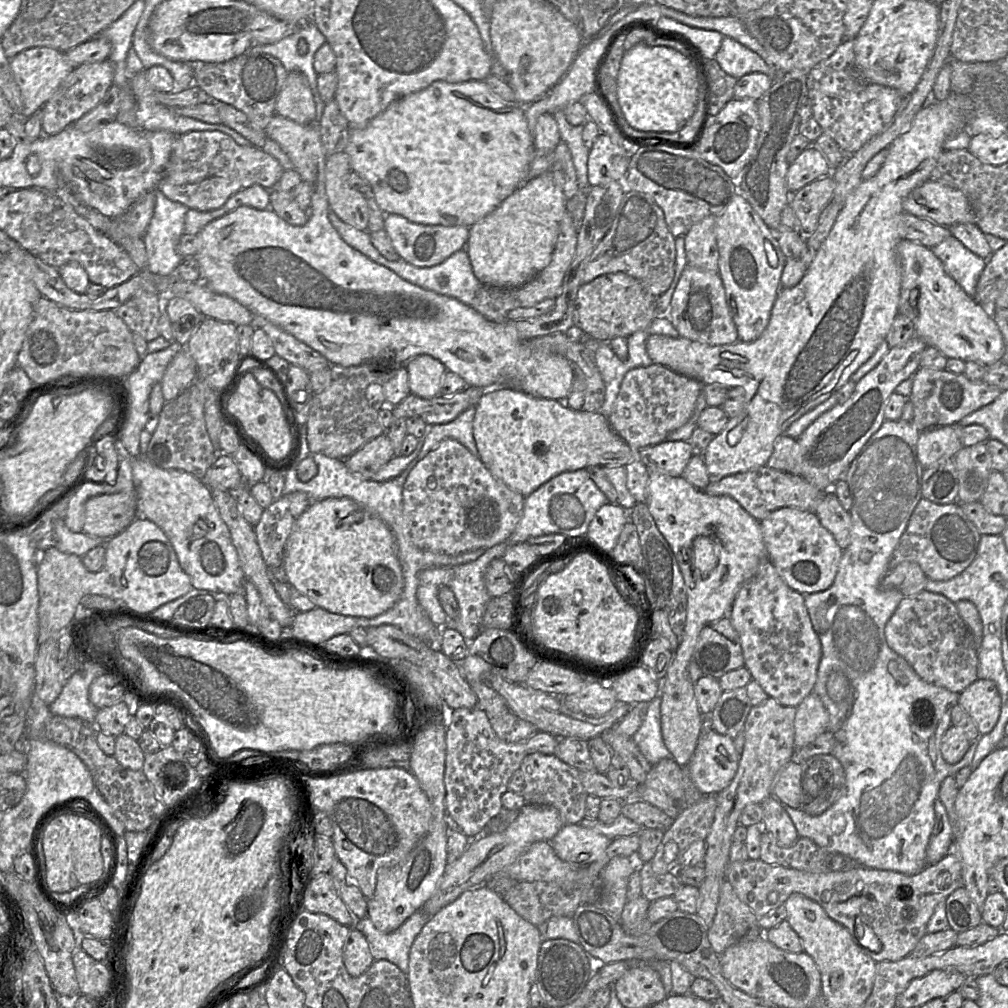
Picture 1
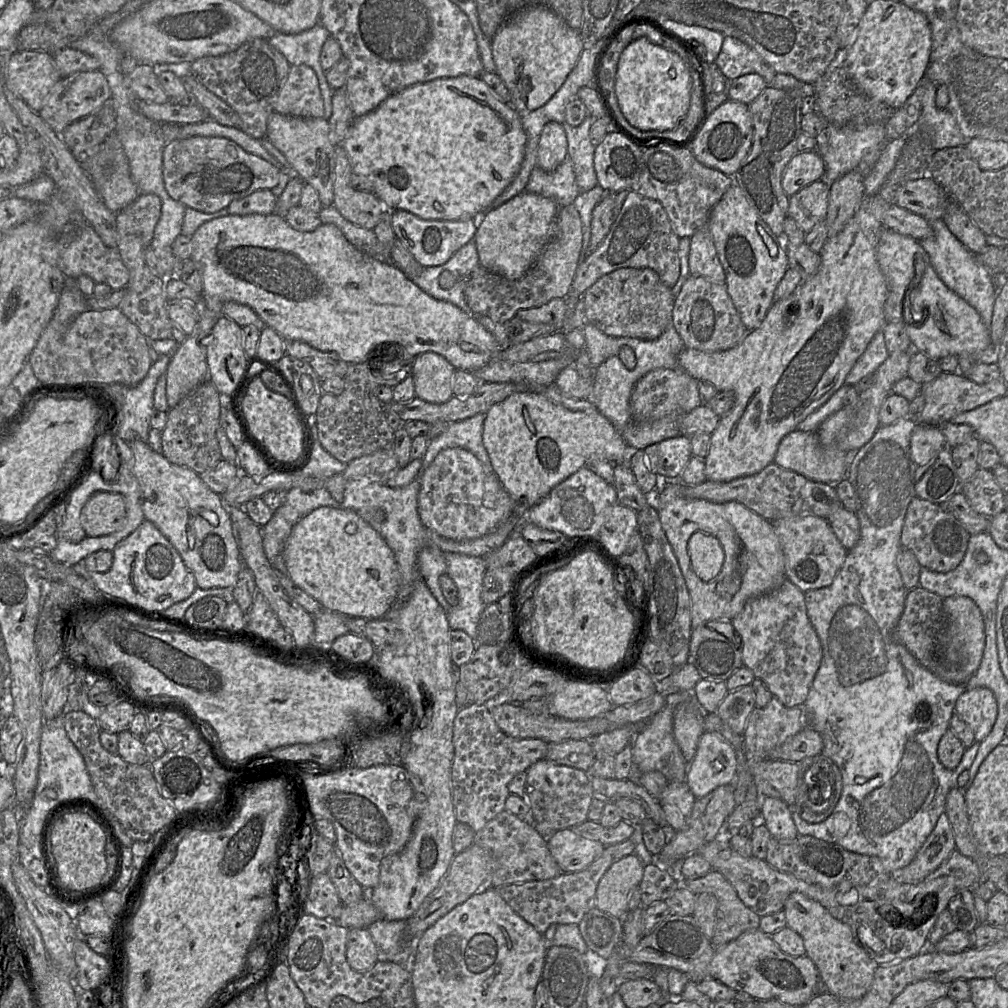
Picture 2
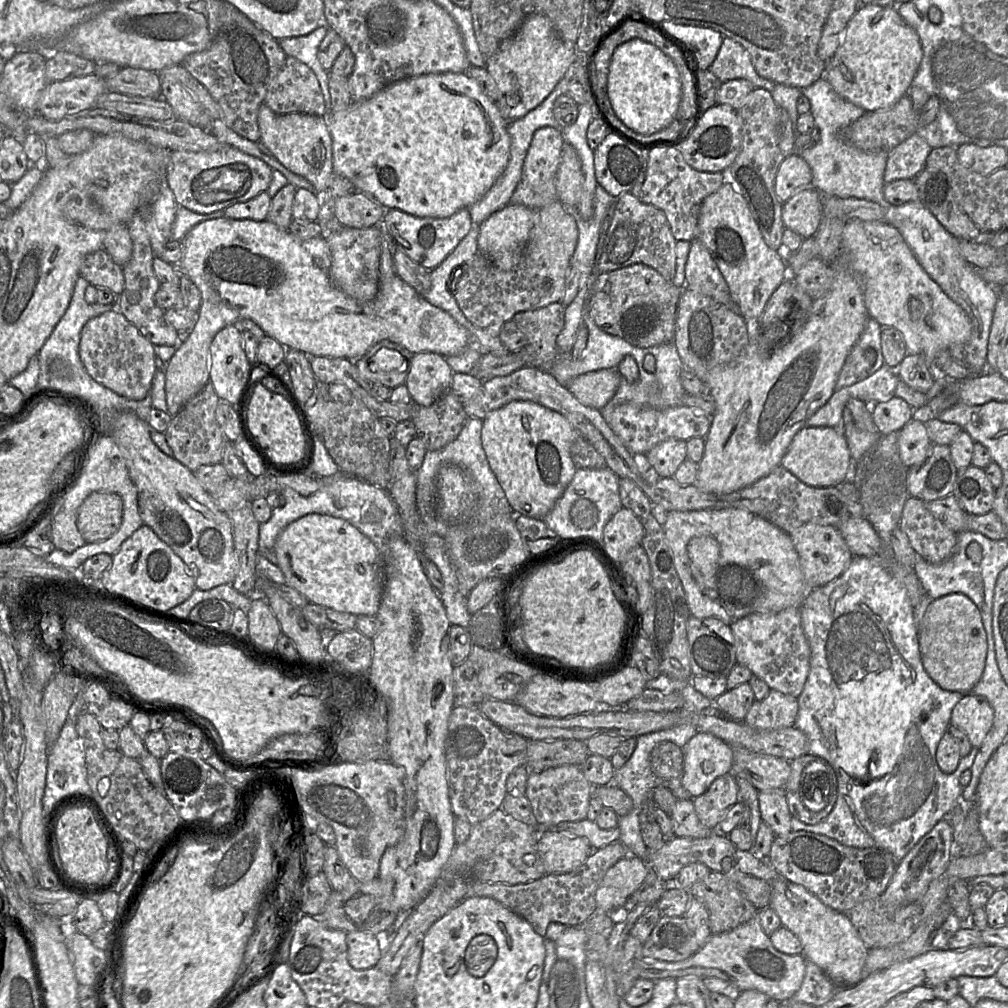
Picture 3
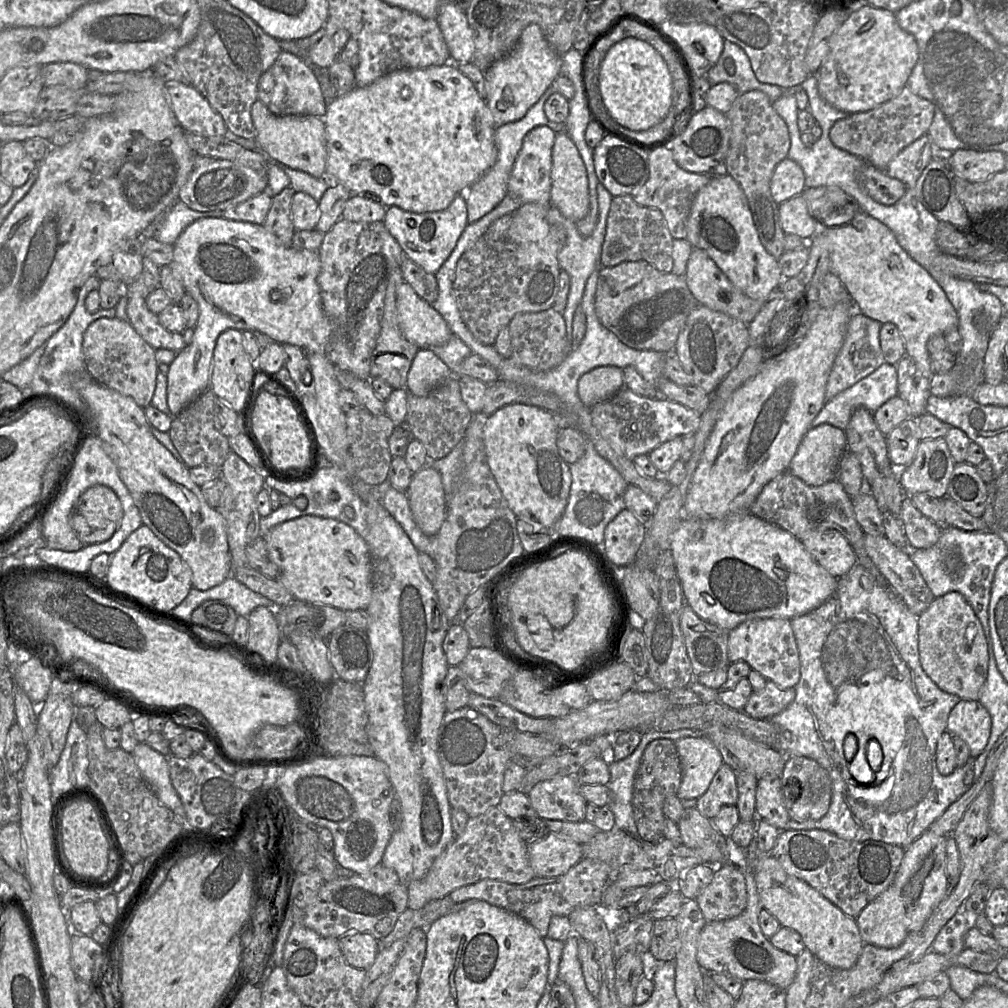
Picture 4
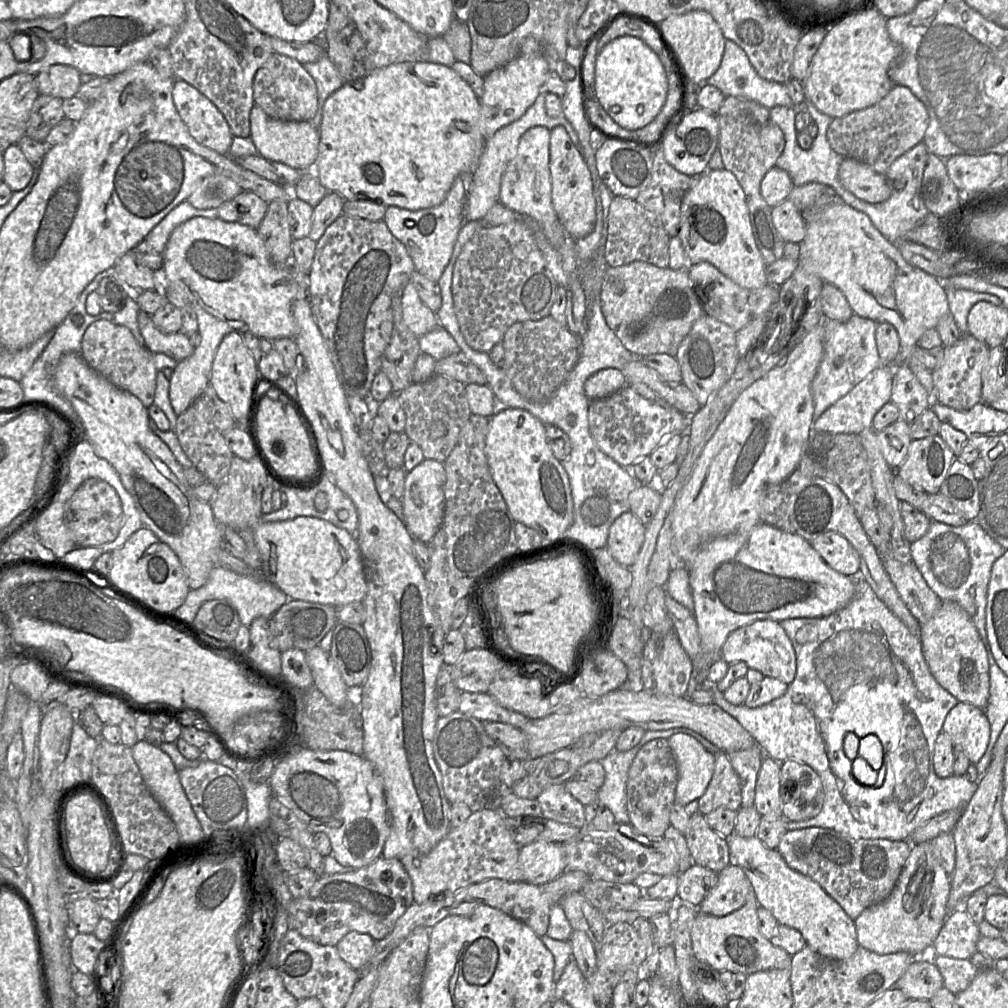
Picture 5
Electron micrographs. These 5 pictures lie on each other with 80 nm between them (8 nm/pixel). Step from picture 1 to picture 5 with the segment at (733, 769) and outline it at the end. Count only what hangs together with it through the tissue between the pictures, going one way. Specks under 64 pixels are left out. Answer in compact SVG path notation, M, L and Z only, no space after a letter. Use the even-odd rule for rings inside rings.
M684 733L674 734L668 740L678 764L675 803L685 806L705 793L713 776L715 754Z

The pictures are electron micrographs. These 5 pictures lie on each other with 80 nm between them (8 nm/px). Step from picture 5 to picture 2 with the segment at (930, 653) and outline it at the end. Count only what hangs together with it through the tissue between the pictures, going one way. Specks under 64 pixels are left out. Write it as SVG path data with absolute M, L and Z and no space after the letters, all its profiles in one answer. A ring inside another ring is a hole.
M950 596L943 598L942 609L948 619L947 663L938 670L940 679L951 684L965 685L980 666L984 647L984 621L980 609L975 602L966 596Z

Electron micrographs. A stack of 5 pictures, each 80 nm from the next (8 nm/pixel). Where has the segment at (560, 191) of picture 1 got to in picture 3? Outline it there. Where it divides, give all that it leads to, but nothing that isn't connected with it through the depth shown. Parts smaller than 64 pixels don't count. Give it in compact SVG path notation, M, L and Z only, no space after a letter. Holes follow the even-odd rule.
M507 204L491 214L480 226L478 250L502 270L514 268L520 261L523 249L534 225L535 211L523 205Z

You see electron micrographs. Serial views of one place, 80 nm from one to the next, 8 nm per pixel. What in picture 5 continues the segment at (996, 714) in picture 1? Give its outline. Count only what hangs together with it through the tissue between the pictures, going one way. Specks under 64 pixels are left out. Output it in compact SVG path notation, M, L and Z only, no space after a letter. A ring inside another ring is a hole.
M959 702L949 711L943 724L942 732L946 733L954 746L960 746L971 763L976 764L984 755L990 740L990 723L985 710L965 702Z

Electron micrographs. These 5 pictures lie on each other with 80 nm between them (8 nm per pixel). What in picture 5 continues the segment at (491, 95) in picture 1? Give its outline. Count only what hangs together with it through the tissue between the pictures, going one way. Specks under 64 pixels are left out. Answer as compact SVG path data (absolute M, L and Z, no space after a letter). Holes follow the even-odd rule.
M407 61L345 82L325 101L313 170L320 183L346 200L370 199L411 211L440 205L460 176L474 173L486 140L480 129L479 98L450 66Z

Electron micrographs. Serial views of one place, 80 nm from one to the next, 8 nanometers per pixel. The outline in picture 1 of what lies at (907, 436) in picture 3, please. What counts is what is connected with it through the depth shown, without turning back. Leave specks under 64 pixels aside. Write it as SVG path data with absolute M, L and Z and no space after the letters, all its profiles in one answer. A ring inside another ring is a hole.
M958 424L940 426L920 432L917 456L924 468L940 459L954 458L963 447L958 437L958 427Z

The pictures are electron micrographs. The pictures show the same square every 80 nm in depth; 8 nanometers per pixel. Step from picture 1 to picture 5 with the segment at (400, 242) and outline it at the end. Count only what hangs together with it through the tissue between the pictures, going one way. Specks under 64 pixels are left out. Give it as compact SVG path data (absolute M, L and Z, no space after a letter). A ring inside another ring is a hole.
M460 176L438 206L417 211L396 206L386 207L383 221L392 235L405 246L415 270L432 281L439 281L452 255L458 233L466 221L466 196L467 176Z

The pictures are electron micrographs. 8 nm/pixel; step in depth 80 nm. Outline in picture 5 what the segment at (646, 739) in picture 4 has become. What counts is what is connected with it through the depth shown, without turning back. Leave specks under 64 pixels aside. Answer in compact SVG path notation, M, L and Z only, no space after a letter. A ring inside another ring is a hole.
M685 727L668 730L647 730L640 742L628 751L612 750L601 764L605 770L605 780L598 790L597 802L599 806L606 806L615 817L617 824L630 824L627 810L626 784L630 766L638 751L649 741L656 738L669 739L672 735L684 733L697 739L709 752L717 754L719 748L709 742L699 733Z

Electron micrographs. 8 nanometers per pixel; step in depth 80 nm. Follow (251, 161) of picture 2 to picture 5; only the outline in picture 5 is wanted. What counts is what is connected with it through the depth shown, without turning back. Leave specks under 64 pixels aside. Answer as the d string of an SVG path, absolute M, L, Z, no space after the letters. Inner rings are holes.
M211 175L200 182L187 201L197 209L218 208L241 191L243 189L232 179L223 175Z

